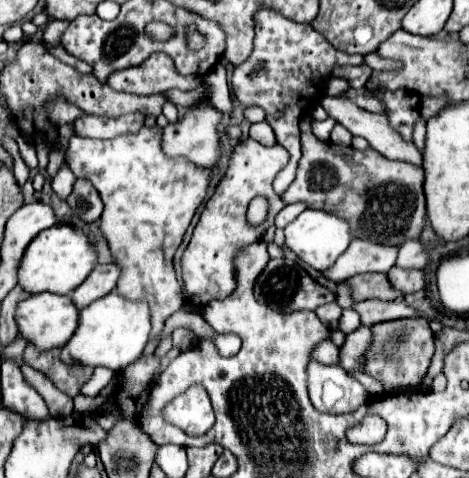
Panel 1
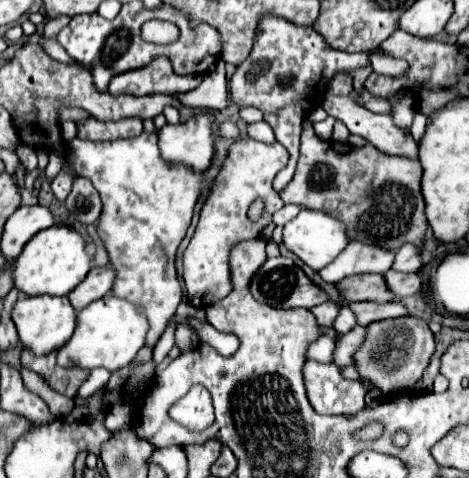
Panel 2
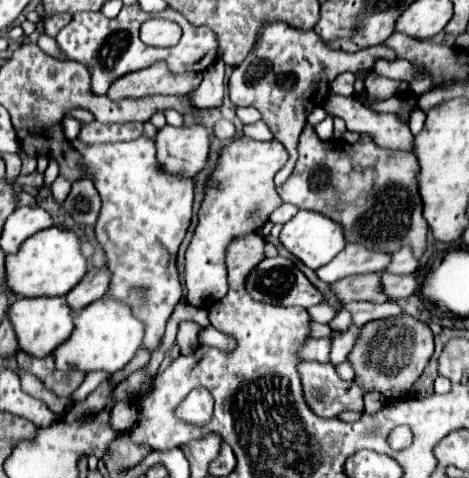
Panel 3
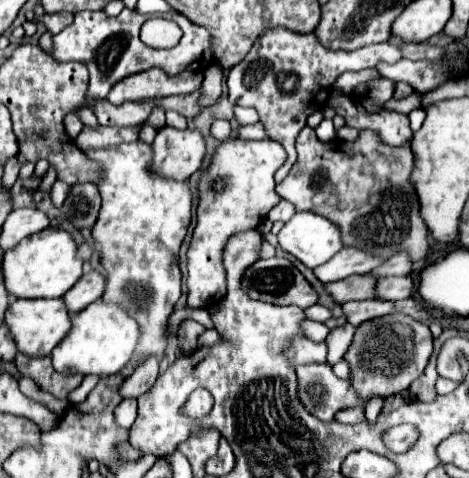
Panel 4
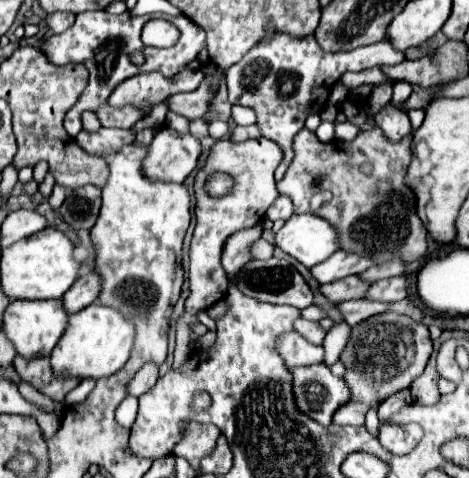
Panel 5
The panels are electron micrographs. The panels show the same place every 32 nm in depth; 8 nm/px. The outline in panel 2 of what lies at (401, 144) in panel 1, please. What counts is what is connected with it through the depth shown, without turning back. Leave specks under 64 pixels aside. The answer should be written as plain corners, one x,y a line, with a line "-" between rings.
328,94
322,102
322,108
342,120
346,124
346,128
352,132
352,134
358,134
362,138
366,138
370,144
374,144
378,150
386,152
386,154
398,154
398,156
408,156
408,158
418,158
418,146
410,136
404,136
404,132
400,132
400,128
396,128
396,124
392,124
392,116
390,114
374,114
370,110
366,110
364,106
360,106
358,102
354,102
350,96
334,96
334,94

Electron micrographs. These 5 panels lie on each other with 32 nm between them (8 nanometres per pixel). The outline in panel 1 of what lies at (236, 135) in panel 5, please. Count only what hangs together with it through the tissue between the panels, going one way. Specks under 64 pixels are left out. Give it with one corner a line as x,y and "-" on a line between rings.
258,122
250,126
250,138
264,144
264,146
272,146
276,144
276,140
272,138
272,128
266,122

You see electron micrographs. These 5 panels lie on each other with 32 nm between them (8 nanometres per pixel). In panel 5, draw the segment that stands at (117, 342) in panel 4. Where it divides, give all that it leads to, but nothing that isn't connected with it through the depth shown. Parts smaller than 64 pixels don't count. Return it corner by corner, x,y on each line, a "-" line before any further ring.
98,302
86,306
82,312
68,316
68,328
52,350
50,364
58,378
92,378
100,380
116,374
130,358
130,348
134,342
134,326
114,308
102,306

